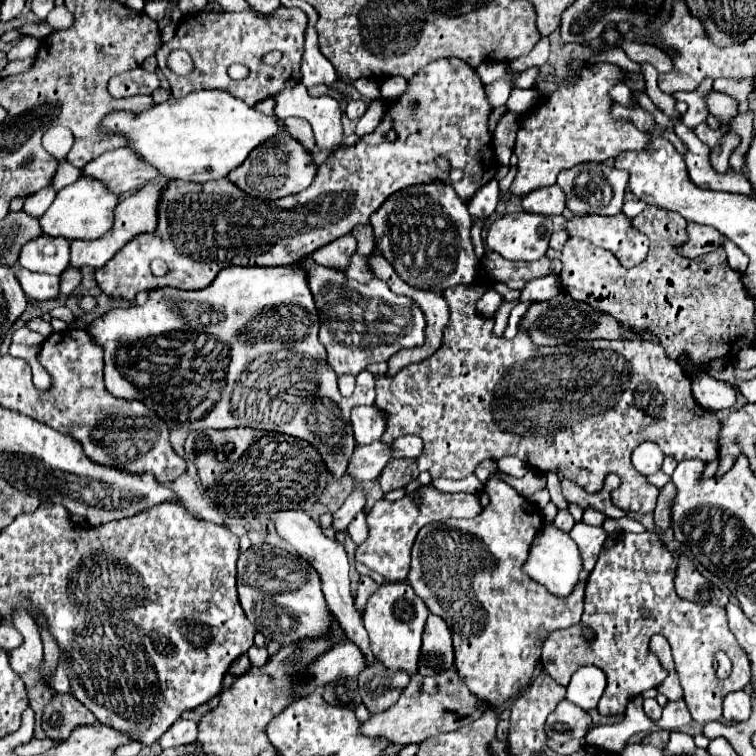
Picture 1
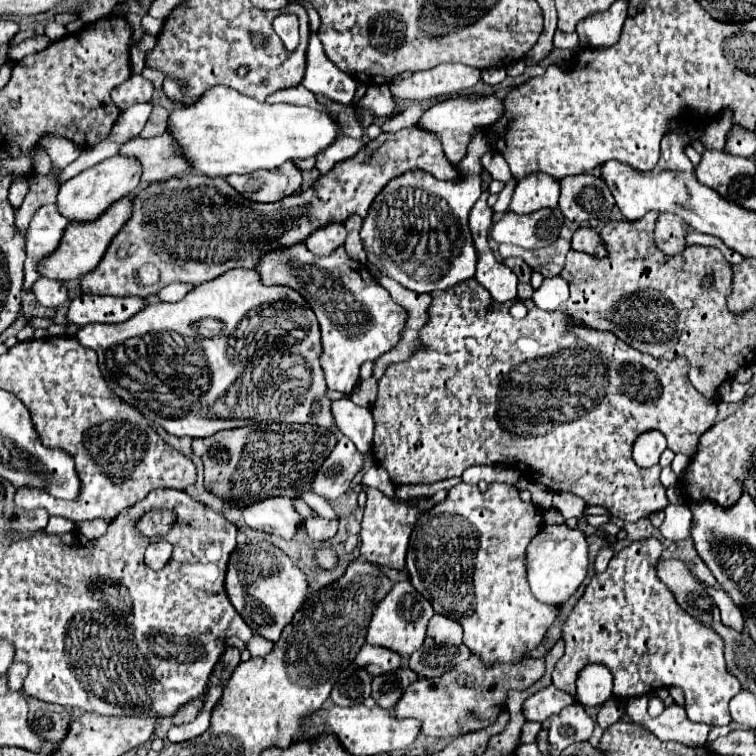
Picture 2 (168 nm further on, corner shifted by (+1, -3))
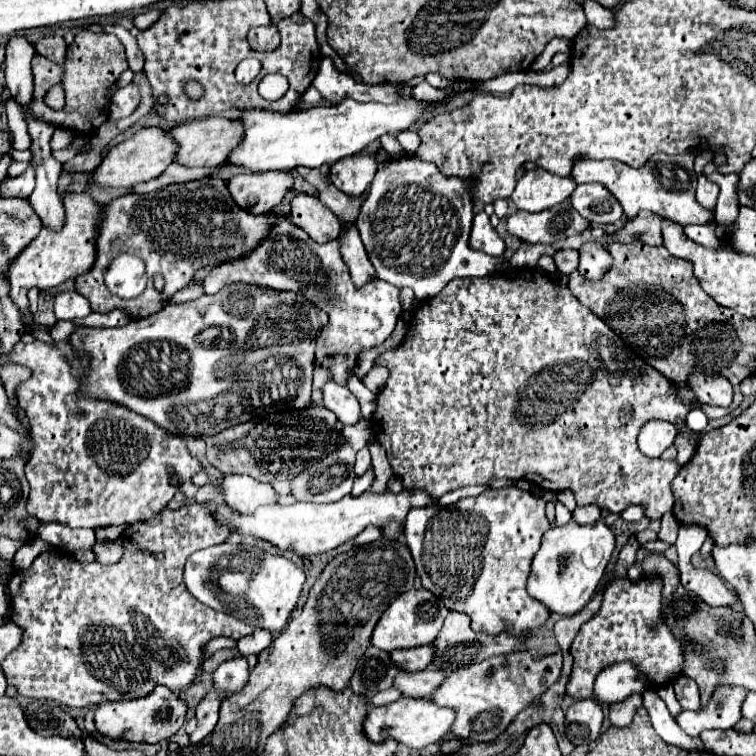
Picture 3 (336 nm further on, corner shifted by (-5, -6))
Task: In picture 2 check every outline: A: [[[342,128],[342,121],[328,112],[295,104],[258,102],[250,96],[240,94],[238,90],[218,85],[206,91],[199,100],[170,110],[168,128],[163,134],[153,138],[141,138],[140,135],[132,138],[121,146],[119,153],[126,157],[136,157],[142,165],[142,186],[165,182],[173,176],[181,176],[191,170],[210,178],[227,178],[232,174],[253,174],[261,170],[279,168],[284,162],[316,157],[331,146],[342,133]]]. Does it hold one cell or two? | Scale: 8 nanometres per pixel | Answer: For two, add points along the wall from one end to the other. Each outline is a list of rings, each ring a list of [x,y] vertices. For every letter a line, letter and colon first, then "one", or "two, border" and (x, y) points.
A: two, border (167, 128), (182, 154), (190, 162), (192, 169)

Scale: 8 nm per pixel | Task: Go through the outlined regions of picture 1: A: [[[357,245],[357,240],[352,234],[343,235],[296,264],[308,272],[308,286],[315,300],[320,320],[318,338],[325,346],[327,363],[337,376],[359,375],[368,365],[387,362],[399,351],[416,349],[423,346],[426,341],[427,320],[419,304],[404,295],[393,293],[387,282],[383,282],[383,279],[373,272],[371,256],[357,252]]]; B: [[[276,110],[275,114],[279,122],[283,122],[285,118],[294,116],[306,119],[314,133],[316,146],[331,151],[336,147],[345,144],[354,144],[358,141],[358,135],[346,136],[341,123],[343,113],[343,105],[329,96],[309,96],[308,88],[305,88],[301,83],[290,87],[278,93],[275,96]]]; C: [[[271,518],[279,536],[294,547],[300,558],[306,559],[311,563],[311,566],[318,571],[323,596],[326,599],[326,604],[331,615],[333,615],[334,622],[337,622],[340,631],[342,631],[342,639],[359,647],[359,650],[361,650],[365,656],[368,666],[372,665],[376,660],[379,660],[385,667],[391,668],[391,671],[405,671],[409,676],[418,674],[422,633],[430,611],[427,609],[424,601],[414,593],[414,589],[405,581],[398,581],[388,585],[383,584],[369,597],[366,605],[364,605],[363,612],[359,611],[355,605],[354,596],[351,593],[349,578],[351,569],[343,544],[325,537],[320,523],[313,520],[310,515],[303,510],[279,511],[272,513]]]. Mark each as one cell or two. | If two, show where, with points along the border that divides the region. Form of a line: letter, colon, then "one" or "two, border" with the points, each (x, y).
A: two, border (356, 252), (350, 257), (350, 264), (347, 269), (343, 271), (321, 265), (310, 258)
B: one
C: two, border (362, 612), (362, 625), (370, 642), (371, 654), (376, 659)

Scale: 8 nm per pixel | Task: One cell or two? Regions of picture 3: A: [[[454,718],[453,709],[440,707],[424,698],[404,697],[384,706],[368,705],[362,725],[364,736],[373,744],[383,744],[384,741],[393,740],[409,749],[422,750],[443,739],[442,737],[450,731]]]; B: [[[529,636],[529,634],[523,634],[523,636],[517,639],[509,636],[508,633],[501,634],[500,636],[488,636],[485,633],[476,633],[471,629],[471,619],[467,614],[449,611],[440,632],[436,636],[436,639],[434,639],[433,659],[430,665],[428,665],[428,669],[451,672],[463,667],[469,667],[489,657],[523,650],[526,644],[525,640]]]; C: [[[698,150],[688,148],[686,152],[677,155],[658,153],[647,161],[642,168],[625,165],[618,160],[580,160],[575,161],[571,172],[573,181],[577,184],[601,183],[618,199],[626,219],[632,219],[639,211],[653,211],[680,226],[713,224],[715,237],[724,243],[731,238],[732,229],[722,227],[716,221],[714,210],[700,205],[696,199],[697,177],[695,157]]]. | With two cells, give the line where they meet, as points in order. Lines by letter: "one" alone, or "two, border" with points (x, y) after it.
A: one
B: one
C: one

